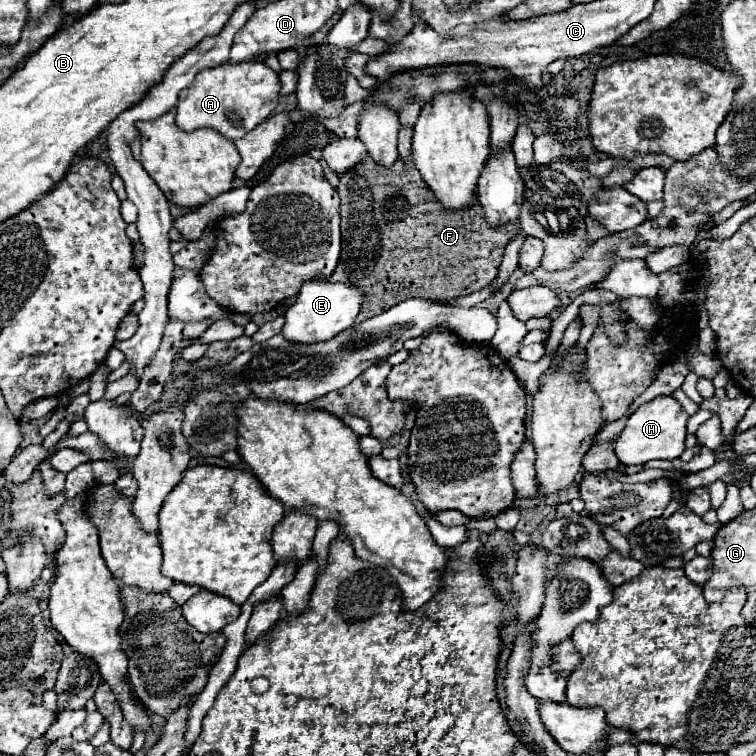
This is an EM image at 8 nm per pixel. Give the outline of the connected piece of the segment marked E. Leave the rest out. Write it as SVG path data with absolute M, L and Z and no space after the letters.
M312 281L308 285L302 285L298 299L294 305L288 307L282 327L282 337L296 343L296 345L312 345L312 343L324 343L334 339L344 329L352 327L354 317L360 311L362 293L354 285L344 283L328 283L328 281Z

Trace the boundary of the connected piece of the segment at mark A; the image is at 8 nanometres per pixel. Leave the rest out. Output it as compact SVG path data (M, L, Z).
M244 61L236 65L224 63L218 67L210 67L200 71L194 83L180 93L176 107L176 125L180 125L180 129L186 133L210 127L224 139L236 141L272 115L278 103L278 95L278 75L264 63Z

